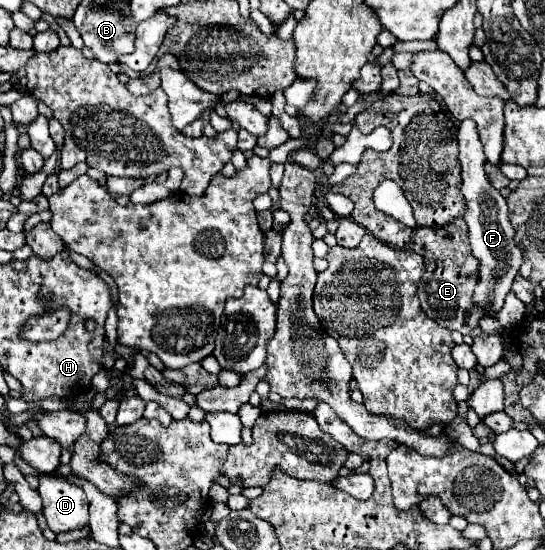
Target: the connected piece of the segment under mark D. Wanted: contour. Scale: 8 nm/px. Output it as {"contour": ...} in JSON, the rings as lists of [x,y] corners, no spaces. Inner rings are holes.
{"contour":[[[40,474],[38,482],[44,516],[52,532],[58,534],[88,524],[88,500],[80,486],[58,474]]]}

